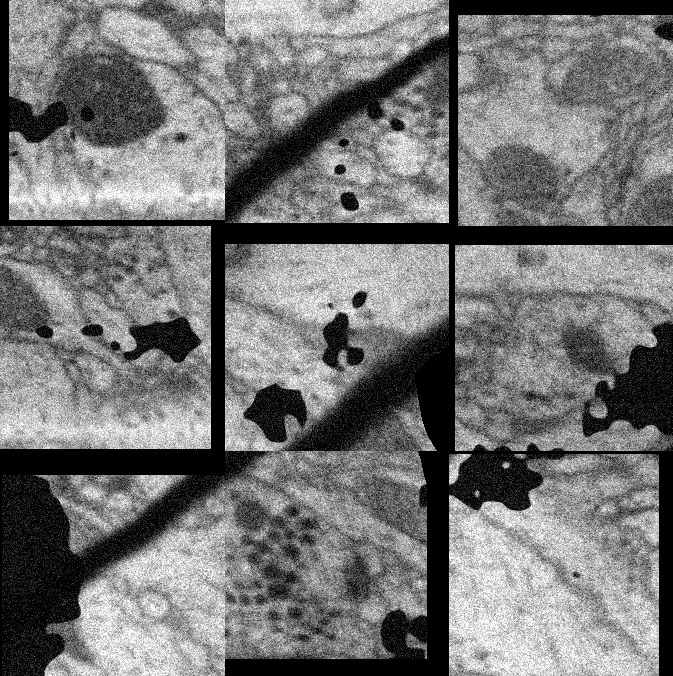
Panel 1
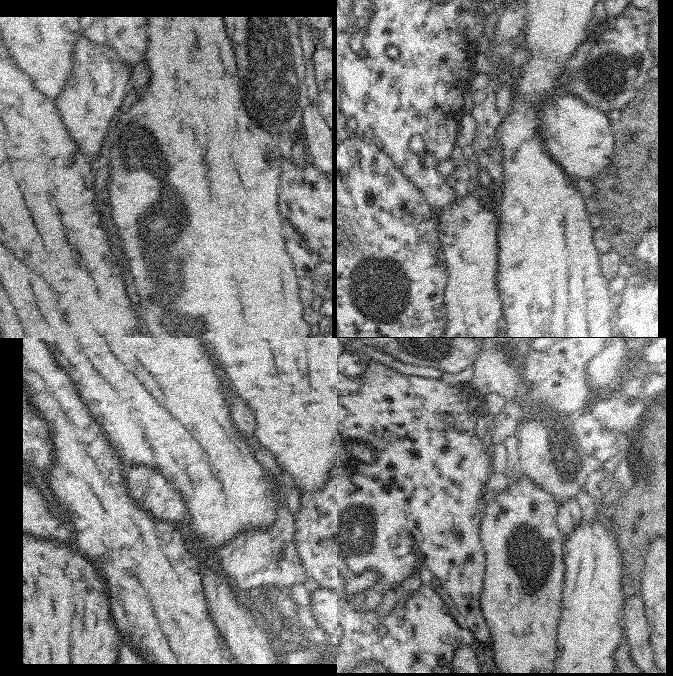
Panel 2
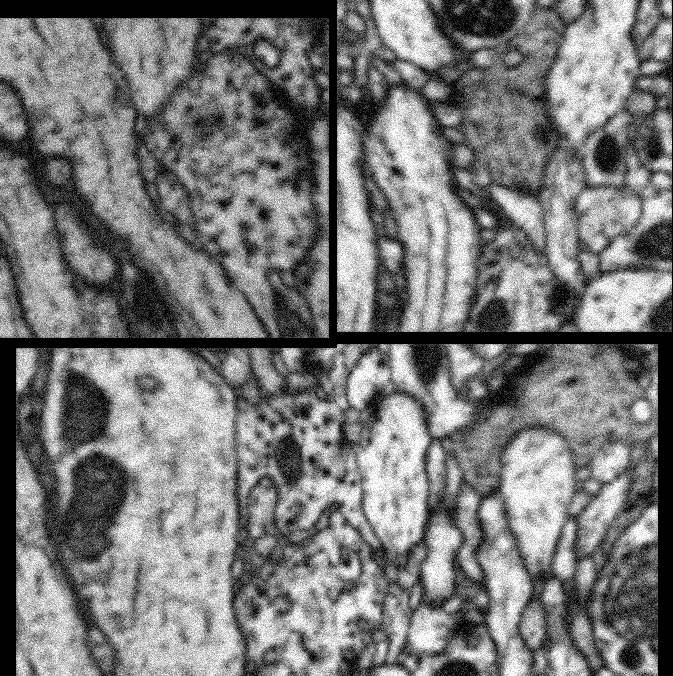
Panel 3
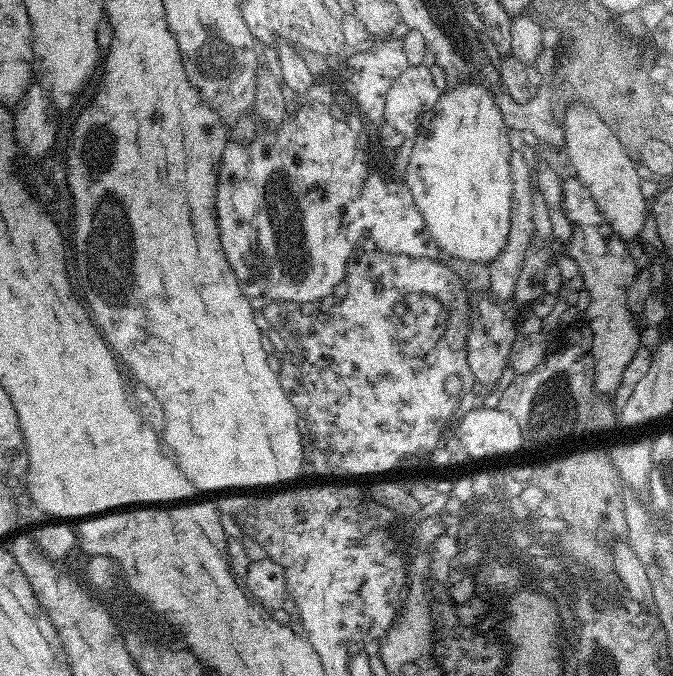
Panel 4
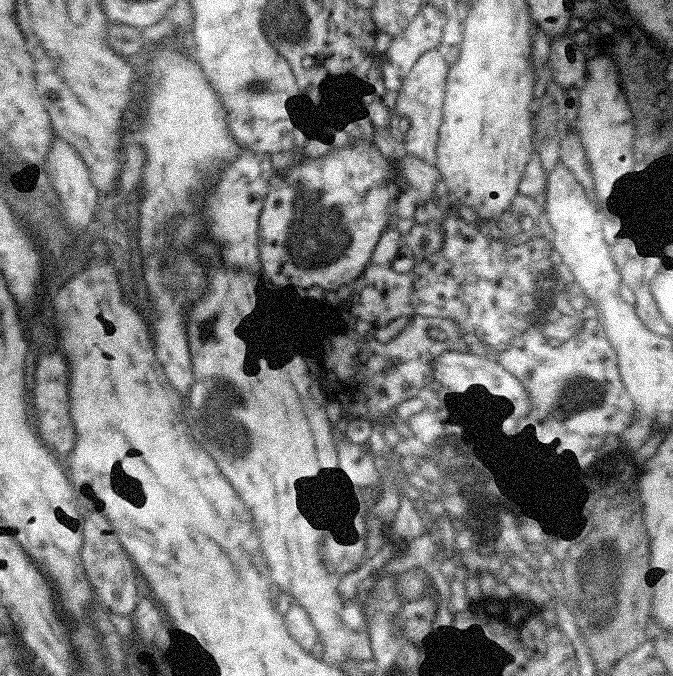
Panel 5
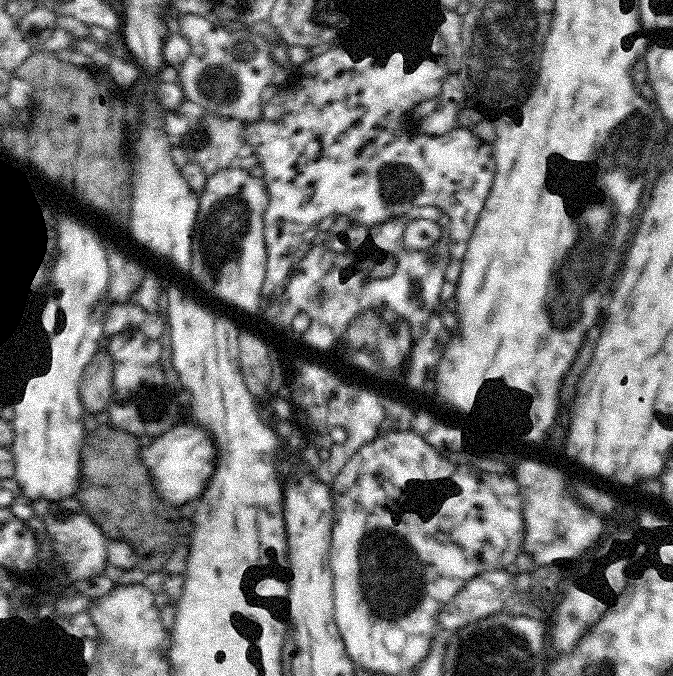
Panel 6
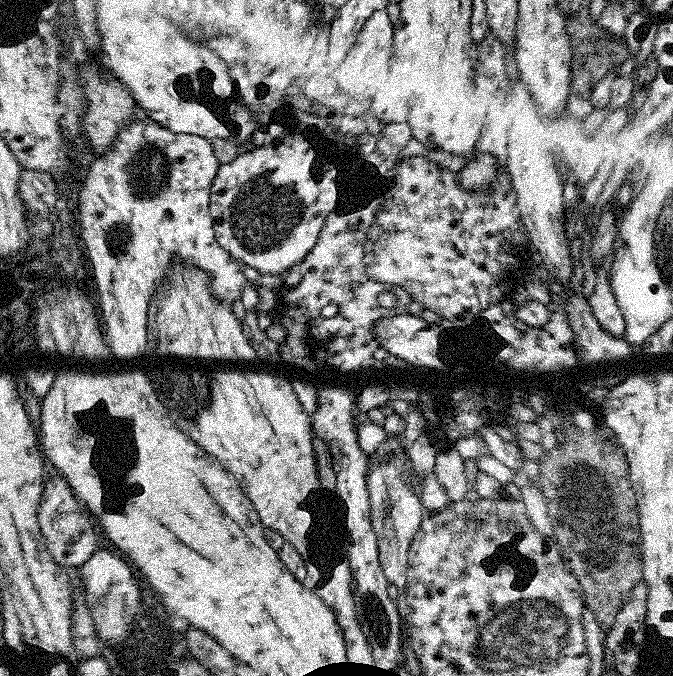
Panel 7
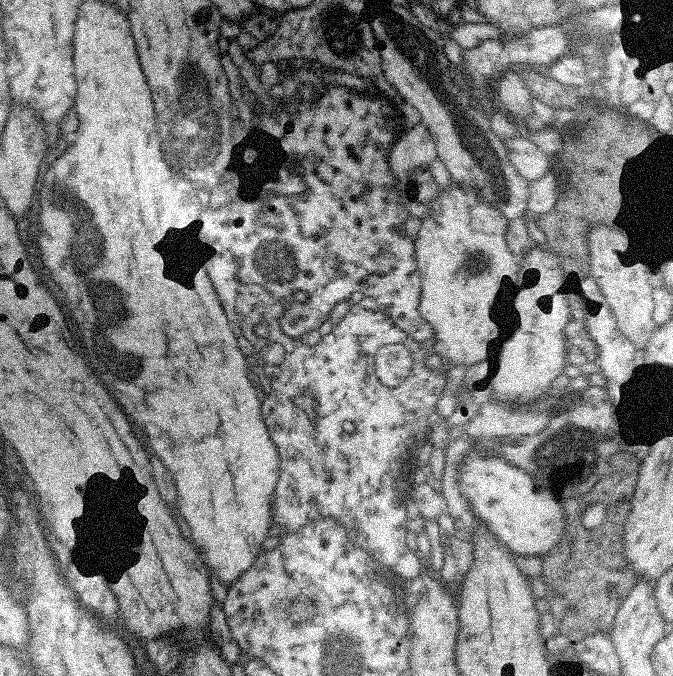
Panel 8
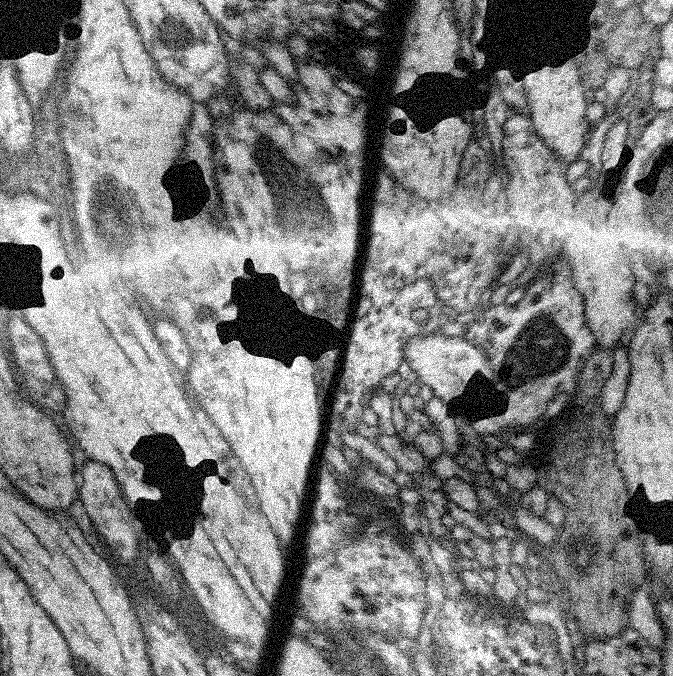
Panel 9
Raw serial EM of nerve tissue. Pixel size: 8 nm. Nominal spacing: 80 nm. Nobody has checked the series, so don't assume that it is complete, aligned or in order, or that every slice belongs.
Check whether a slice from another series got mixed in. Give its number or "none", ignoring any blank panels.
1

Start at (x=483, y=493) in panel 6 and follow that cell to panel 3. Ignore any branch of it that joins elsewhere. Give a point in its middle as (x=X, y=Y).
(x=237, y=142)

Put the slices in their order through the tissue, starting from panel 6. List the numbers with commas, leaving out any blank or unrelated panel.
6, 2, 8, 3, 4, 9, 5, 7

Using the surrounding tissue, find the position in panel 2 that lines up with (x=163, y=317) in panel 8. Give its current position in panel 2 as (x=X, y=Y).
(x=236, y=284)

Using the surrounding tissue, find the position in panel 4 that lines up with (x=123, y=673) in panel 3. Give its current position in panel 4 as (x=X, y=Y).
(x=179, y=439)

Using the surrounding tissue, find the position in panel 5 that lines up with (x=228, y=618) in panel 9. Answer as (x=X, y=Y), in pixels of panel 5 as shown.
(x=211, y=640)

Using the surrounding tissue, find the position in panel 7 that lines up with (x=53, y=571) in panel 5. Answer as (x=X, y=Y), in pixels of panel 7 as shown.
(x=3, y=523)

